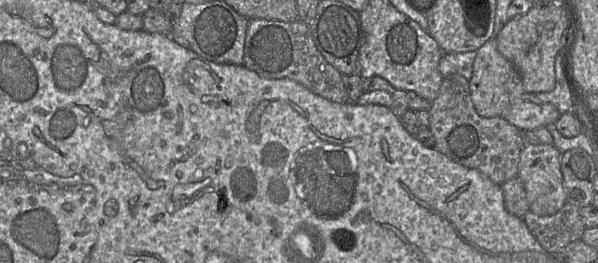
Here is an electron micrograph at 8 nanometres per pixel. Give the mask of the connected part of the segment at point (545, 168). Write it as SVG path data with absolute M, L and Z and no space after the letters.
M527 143L520 154L518 177L526 191L529 211L539 216L557 213L566 203L563 177L560 170L561 153L554 145Z

